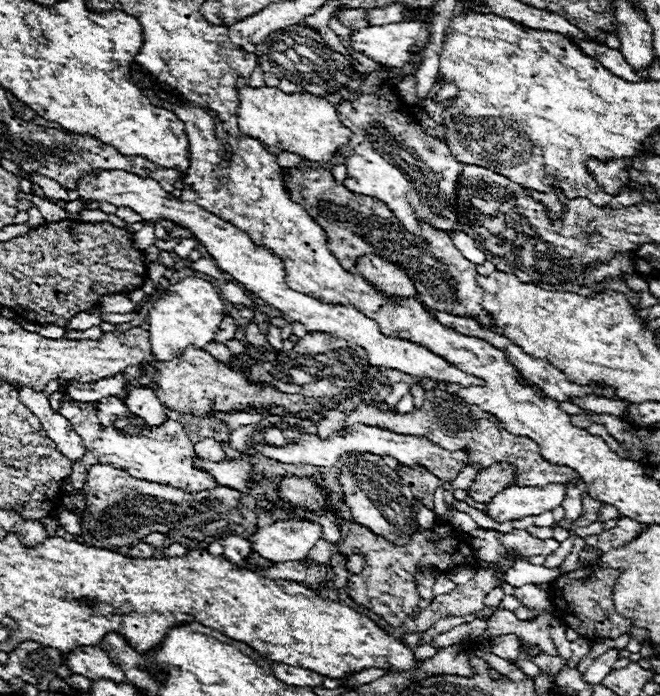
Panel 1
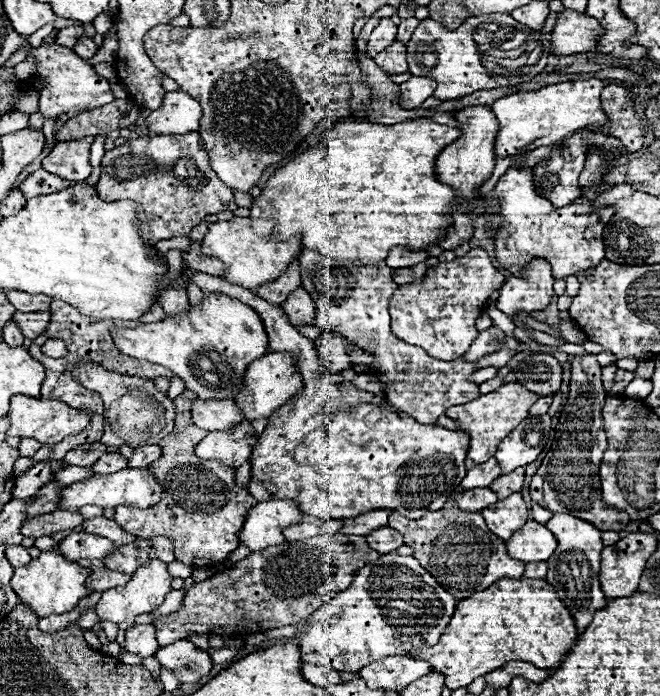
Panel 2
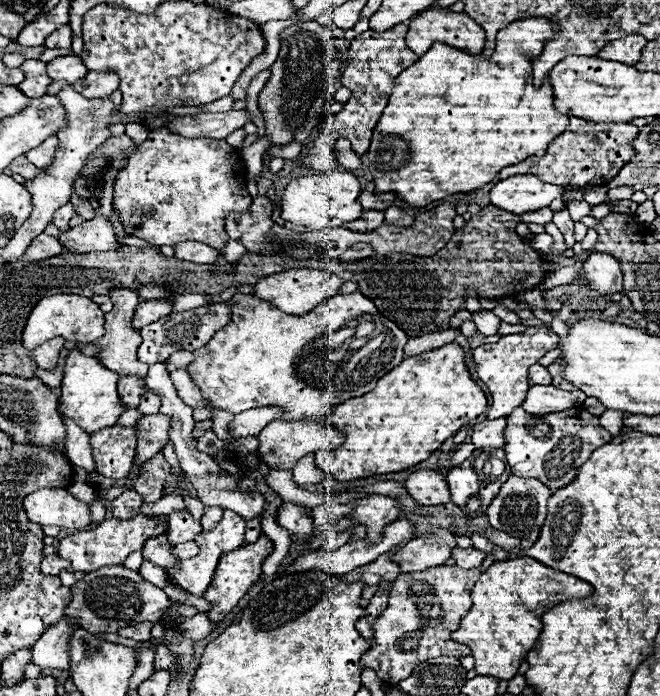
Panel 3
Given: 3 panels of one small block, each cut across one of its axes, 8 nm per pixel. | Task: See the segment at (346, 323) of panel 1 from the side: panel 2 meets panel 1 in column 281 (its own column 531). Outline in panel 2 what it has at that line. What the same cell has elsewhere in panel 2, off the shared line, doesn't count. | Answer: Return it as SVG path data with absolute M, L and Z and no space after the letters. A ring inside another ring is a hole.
M534 258L522 268L522 276L508 276L498 290L498 310L504 314L544 310L554 296L552 268L544 258Z

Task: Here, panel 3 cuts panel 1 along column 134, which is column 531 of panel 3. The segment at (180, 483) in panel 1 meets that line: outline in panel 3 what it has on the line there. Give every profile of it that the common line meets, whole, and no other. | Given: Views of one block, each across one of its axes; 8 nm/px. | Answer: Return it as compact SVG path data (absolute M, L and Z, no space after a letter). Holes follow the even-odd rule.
M518 408L508 416L506 436L508 438L504 452L508 464L512 466L512 474L522 478L538 478L550 490L560 490L574 482L578 476L578 468L590 458L590 454L598 446L612 440L612 434L598 424L598 418L582 408L544 416L526 414L522 408Z

